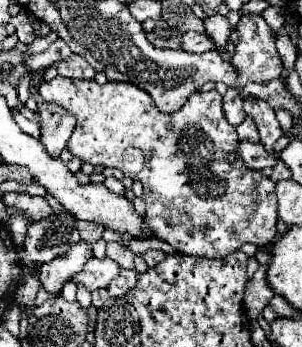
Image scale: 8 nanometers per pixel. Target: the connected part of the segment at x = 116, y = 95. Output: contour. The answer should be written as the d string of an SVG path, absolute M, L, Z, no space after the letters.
M56 76L50 82L40 84L40 96L44 102L58 104L76 118L76 130L68 142L68 150L74 158L92 166L118 168L124 172L124 176L142 182L142 200L146 204L146 238L160 238L182 254L196 254L206 258L224 258L246 242L262 248L274 240L274 182L268 178L268 184L258 184L262 174L256 170L246 170L240 158L236 158L234 166L226 162L226 154L238 148L238 136L236 128L230 126L222 114L222 96L218 90L194 92L188 102L170 116L156 108L150 94L128 82L108 80L106 84L98 84L96 80L72 80Z

